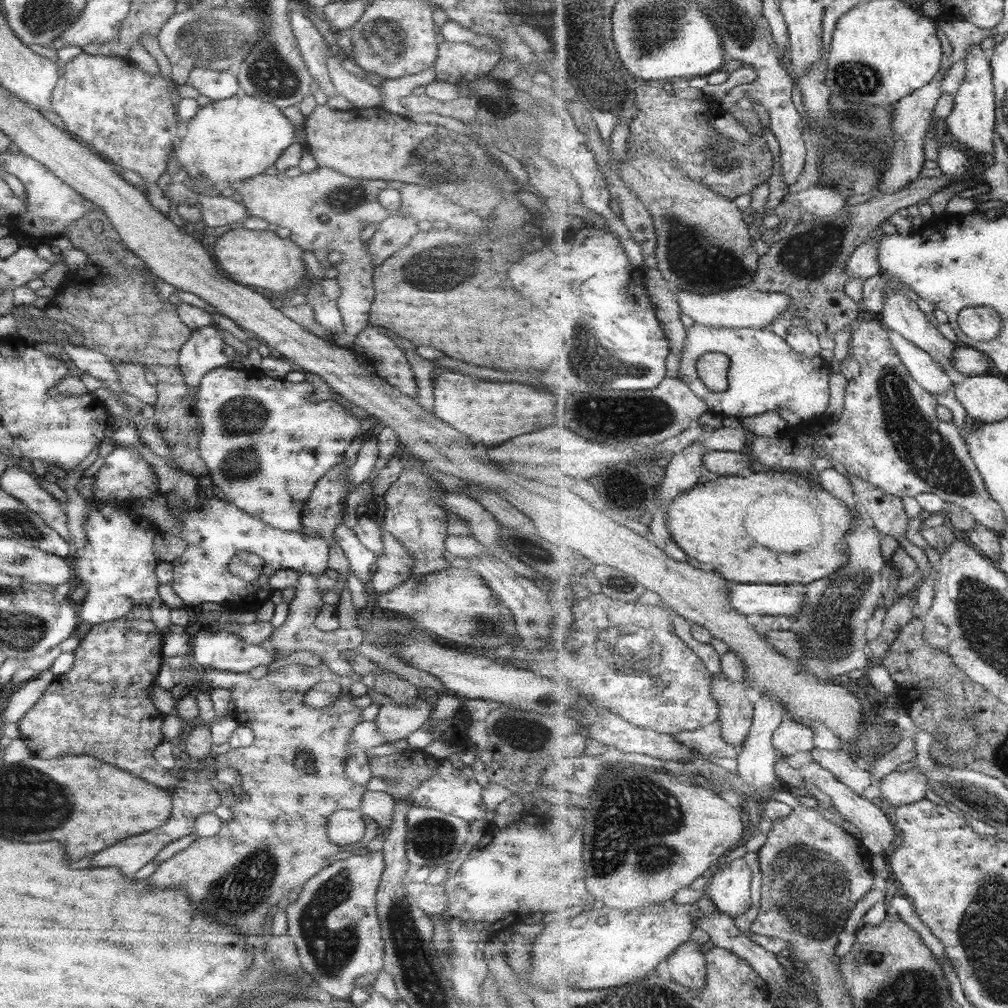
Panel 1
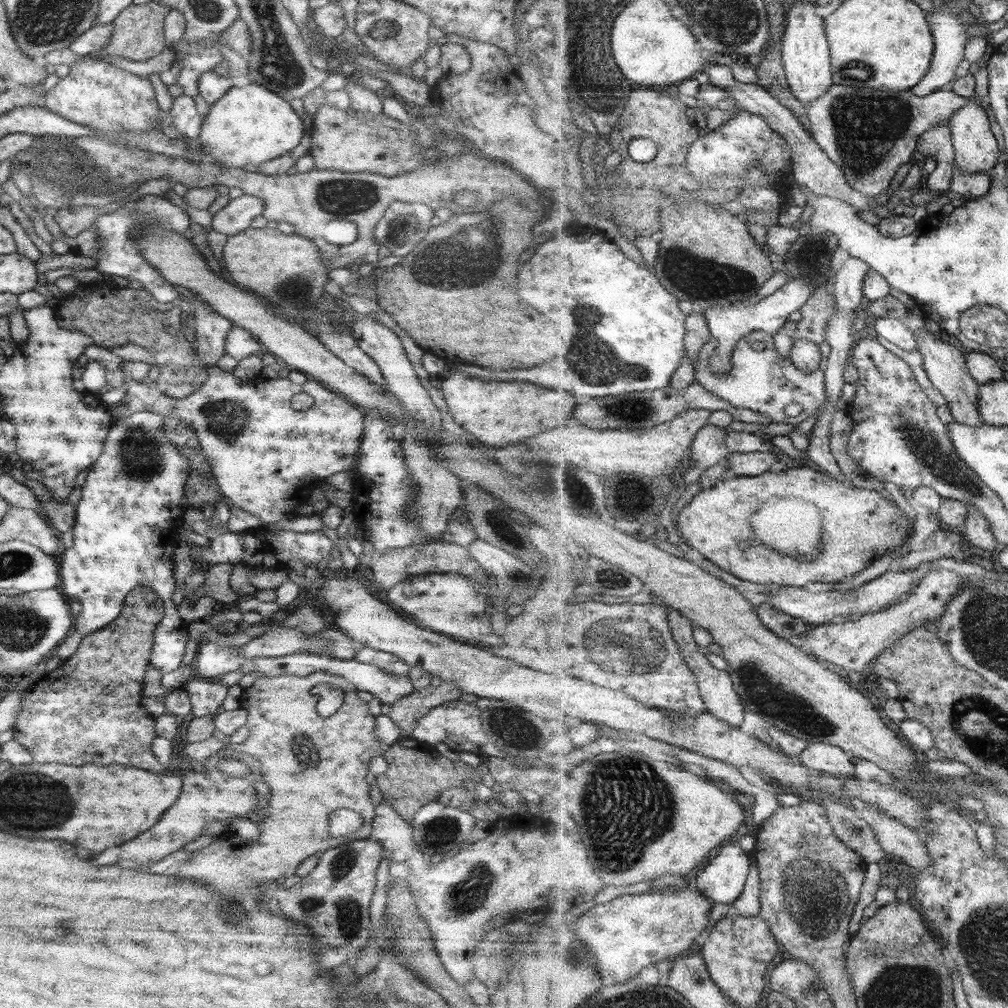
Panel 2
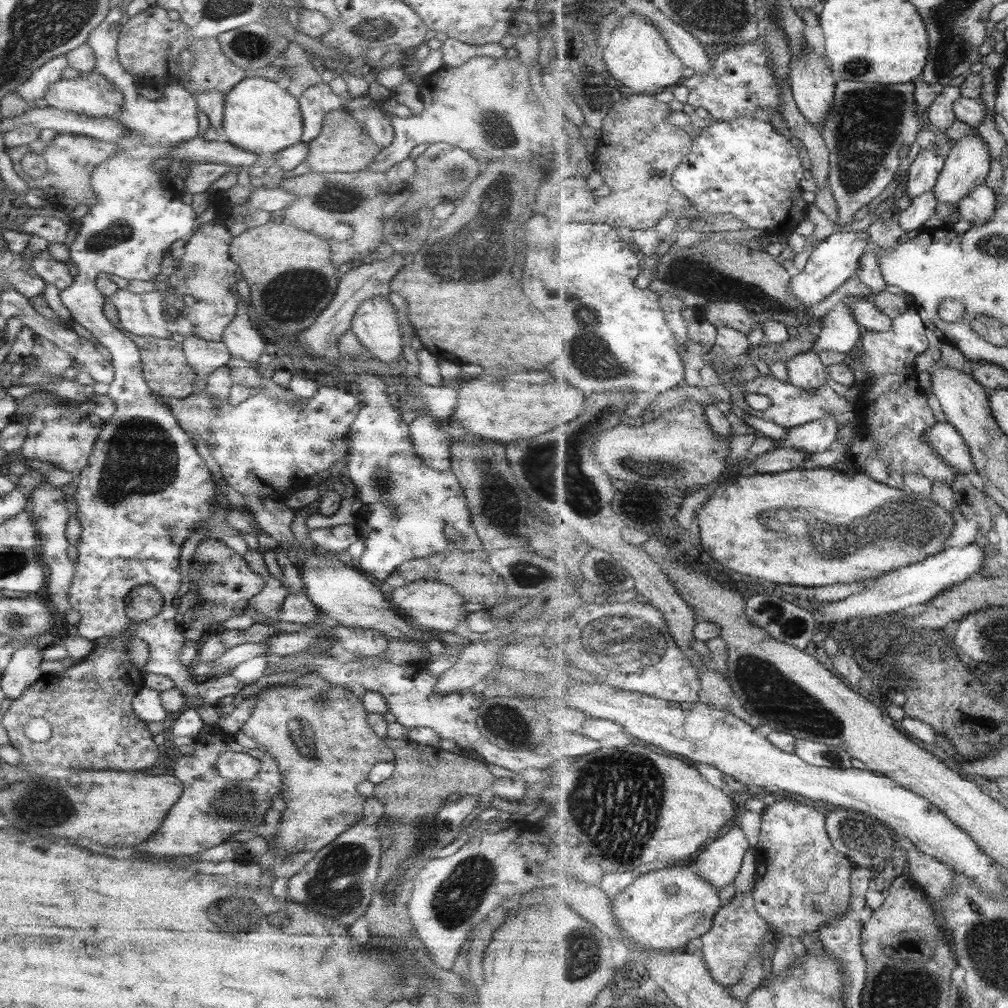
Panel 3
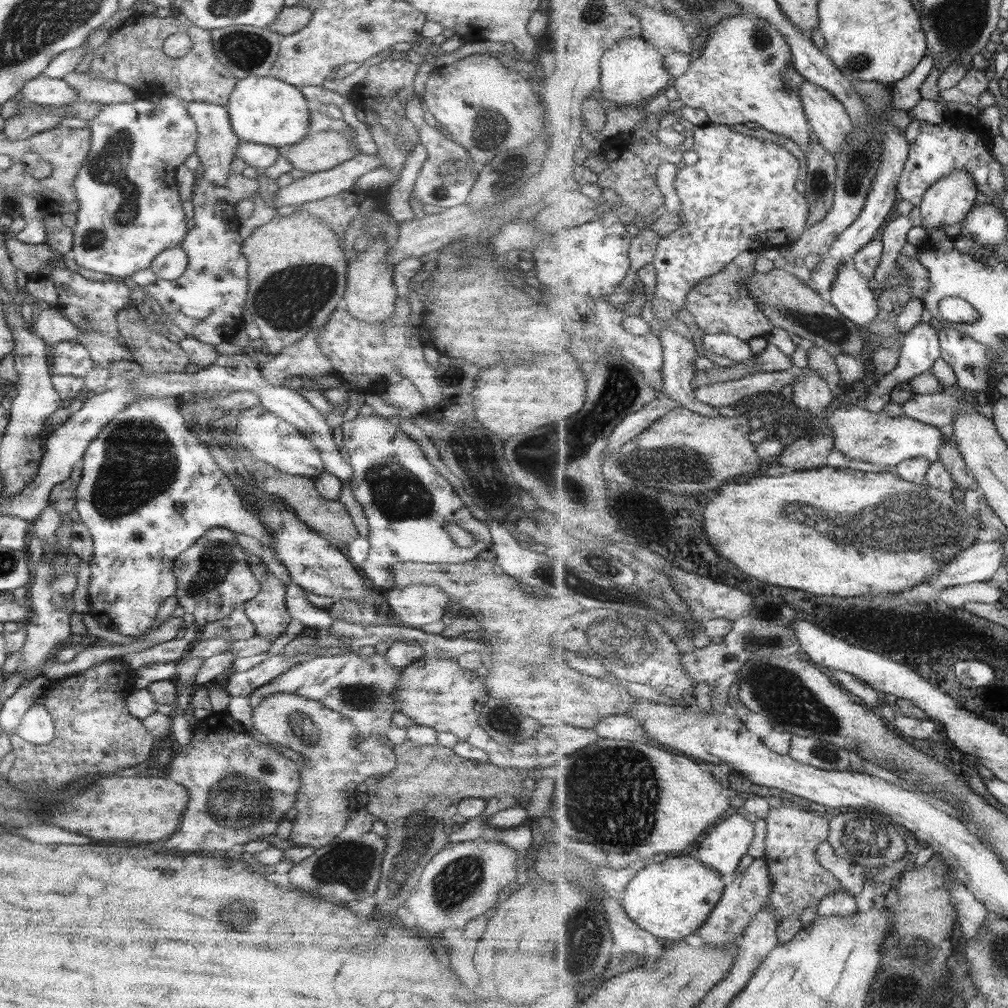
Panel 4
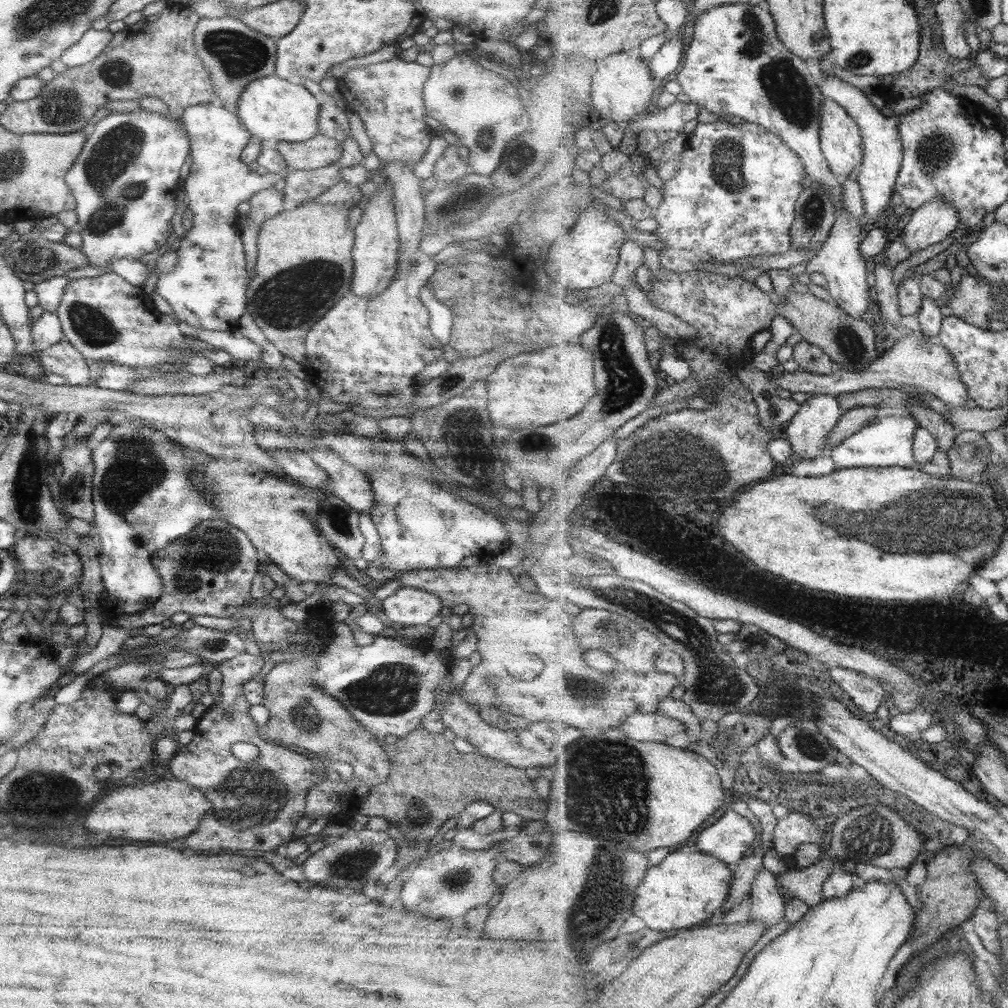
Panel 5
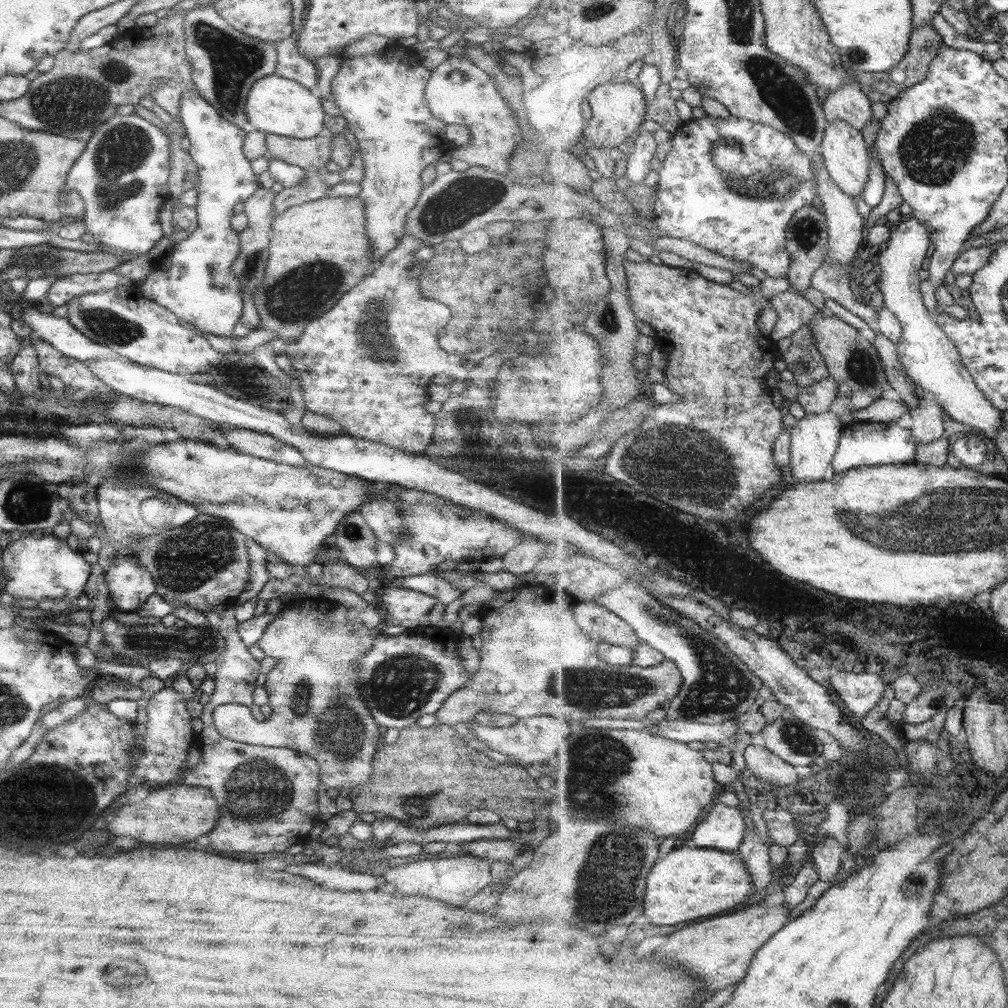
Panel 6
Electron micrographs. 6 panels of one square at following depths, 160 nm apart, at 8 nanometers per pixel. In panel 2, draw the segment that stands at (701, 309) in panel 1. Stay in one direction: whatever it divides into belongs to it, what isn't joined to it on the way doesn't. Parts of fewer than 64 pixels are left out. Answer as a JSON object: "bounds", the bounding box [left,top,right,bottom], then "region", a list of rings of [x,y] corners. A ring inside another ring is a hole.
{"bounds":[705,275,815,376],"region":[[[815,275],[809,277],[797,277],[788,280],[780,289],[776,290],[770,296],[761,300],[756,297],[751,297],[747,301],[739,301],[734,305],[725,307],[711,307],[705,309],[706,319],[713,337],[718,339],[718,347],[714,352],[713,357],[709,359],[709,368],[715,376],[723,376],[729,374],[733,370],[734,360],[733,352],[742,338],[745,338],[753,331],[765,331],[767,334],[777,336],[785,330],[785,324],[791,318],[793,312],[800,311],[807,301],[811,299],[813,291],[815,291]]]}

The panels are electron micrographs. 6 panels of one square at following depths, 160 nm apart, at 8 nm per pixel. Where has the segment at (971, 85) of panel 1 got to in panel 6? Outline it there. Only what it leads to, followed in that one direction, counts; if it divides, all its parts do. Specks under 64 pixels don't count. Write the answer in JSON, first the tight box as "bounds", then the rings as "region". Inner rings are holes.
{"bounds":[873,216,1004,440],"region":[[[909,216],[901,219],[892,230],[891,239],[883,252],[874,252],[873,260],[879,265],[881,274],[877,280],[884,298],[884,306],[895,314],[903,327],[902,339],[898,344],[899,360],[905,366],[907,376],[926,392],[931,392],[948,415],[972,430],[983,432],[990,440],[995,440],[1004,426],[1004,411],[999,410],[977,386],[976,380],[962,362],[960,350],[953,339],[937,322],[933,311],[927,309],[921,294],[920,275],[933,243],[931,229],[921,220]]]}

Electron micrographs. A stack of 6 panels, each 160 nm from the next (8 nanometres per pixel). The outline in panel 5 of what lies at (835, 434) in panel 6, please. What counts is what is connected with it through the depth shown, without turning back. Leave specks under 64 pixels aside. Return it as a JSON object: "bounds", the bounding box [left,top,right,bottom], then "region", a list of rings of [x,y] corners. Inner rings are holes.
{"bounds":[786,394,846,460],"region":[[[813,394],[790,420],[786,434],[799,460],[813,460],[828,454],[830,434],[846,412],[836,396]]]}

